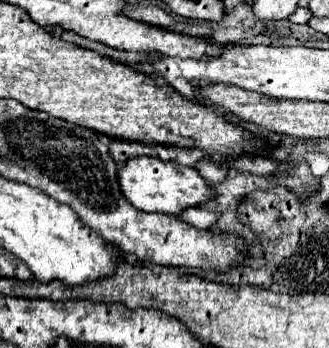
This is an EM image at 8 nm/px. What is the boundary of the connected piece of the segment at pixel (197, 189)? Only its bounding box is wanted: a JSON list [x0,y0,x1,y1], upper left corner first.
[117,156,213,214]

